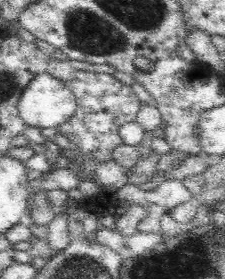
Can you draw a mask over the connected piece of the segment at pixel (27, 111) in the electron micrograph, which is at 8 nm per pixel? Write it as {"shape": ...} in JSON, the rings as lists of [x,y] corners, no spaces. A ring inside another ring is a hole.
{"shape":[[[38,73],[20,98],[18,109],[27,129],[59,128],[76,114],[74,94],[50,73]]]}

